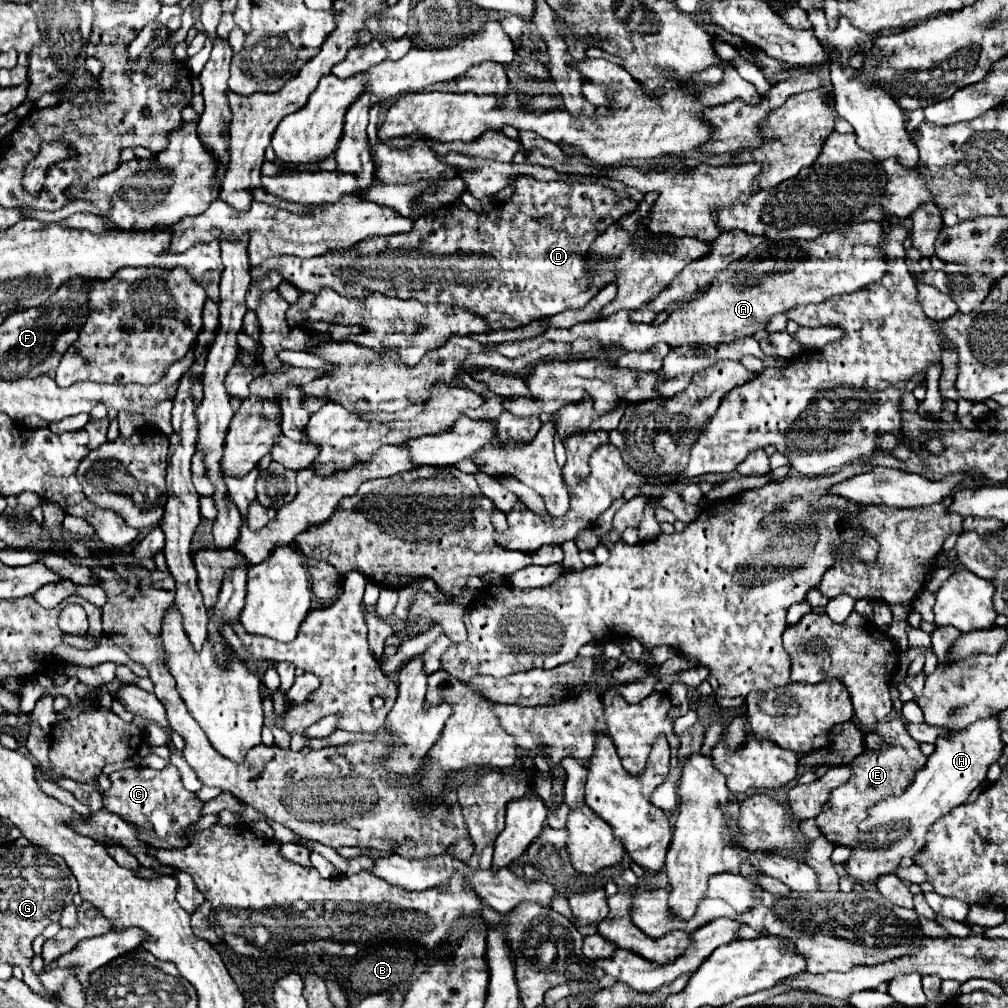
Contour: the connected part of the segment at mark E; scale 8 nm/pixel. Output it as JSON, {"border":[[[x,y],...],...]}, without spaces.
{"border":[[[901,719],[883,721],[883,723],[879,723],[879,727],[875,731],[879,735],[883,735],[885,741],[891,743],[891,747],[883,749],[879,755],[877,753],[859,755],[853,763],[855,779],[851,779],[851,783],[847,783],[843,787],[837,787],[835,793],[831,793],[831,797],[823,805],[823,811],[815,817],[821,833],[833,845],[843,845],[849,849],[857,847],[853,843],[859,841],[859,823],[863,819],[867,819],[867,815],[869,815],[867,809],[871,809],[873,805],[877,805],[879,801],[883,801],[889,795],[899,795],[899,791],[903,791],[903,787],[907,787],[911,783],[913,773],[919,767],[923,767],[923,763],[927,761],[927,757],[919,749],[919,743],[907,735],[905,723]]]}

